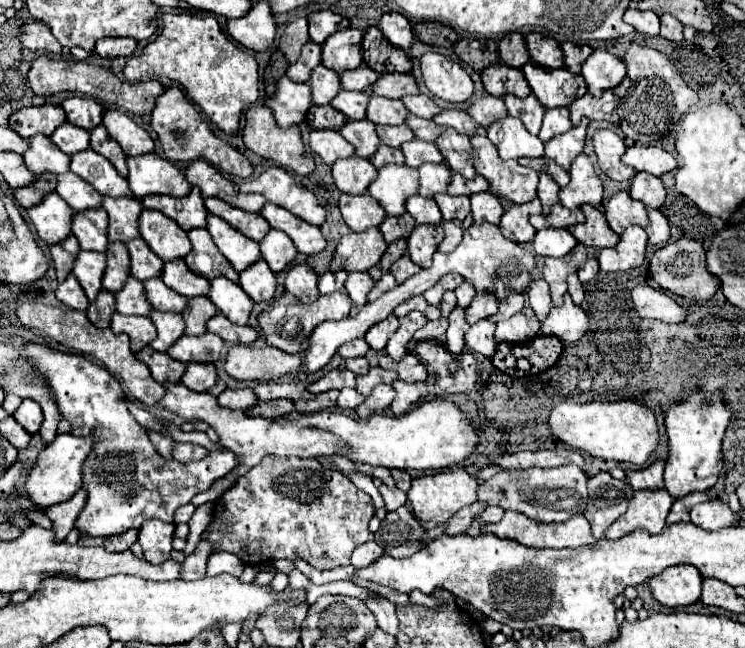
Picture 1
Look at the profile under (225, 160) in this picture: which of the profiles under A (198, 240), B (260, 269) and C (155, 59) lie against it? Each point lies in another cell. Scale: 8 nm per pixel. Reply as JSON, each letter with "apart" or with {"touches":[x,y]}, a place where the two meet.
{"A":"apart","B":"apart","C":{"touches":[193,103]}}

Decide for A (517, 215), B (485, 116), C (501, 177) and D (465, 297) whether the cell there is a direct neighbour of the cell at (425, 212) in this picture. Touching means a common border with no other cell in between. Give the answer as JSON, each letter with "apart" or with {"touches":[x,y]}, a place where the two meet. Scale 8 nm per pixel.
{"A":"apart","B":"apart","C":"apart","D":"apart"}

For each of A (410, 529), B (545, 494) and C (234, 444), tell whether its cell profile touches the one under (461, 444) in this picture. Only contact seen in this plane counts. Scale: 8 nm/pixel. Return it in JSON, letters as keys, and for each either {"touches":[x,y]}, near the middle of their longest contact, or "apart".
{"A":"apart","B":"apart","C":{"touches":[326,430]}}

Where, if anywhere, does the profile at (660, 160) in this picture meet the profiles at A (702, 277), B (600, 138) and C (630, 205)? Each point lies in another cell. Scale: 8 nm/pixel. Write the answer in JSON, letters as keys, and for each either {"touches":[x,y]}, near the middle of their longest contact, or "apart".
{"A":"apart","B":{"touches":[625,164]},"C":"apart"}

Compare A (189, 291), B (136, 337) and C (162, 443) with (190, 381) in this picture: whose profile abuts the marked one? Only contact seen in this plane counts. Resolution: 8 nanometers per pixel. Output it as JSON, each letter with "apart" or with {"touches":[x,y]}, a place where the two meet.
{"A":"apart","B":"apart","C":"apart"}

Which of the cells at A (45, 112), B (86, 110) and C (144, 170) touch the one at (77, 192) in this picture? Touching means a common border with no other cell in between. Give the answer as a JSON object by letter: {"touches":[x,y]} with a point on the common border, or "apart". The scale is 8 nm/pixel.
{"A":"apart","B":"apart","C":"apart"}

